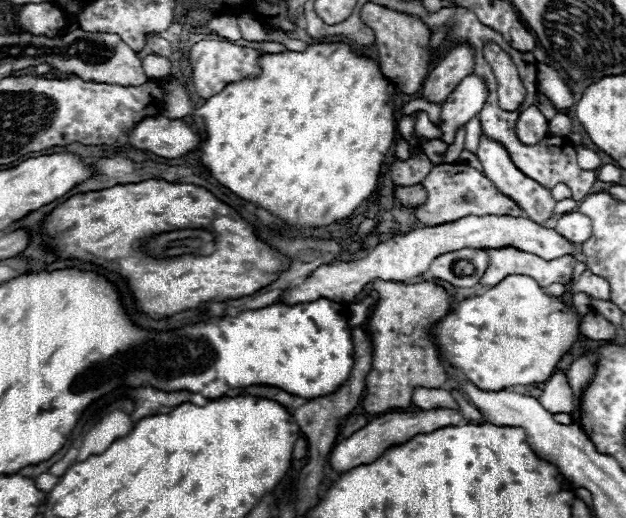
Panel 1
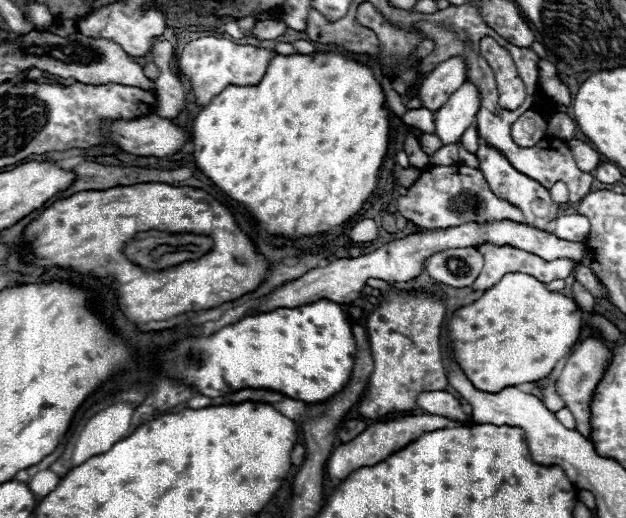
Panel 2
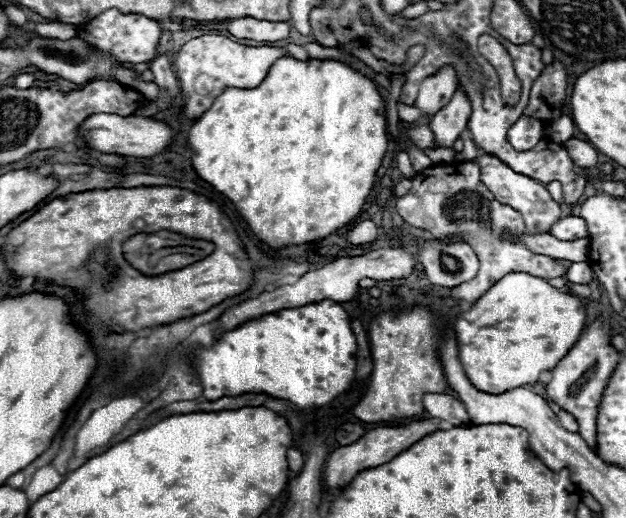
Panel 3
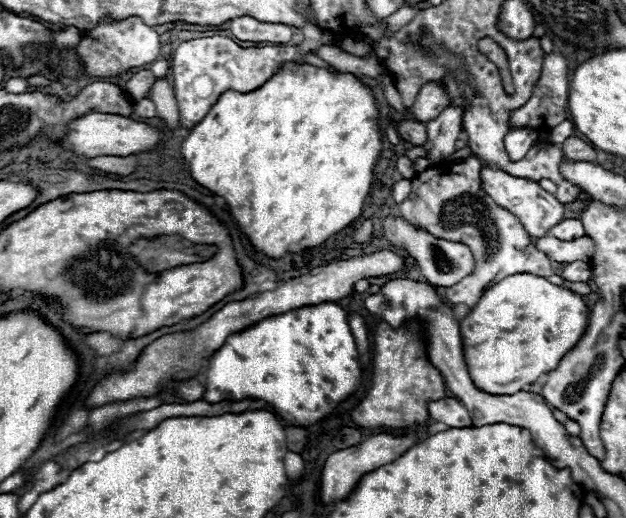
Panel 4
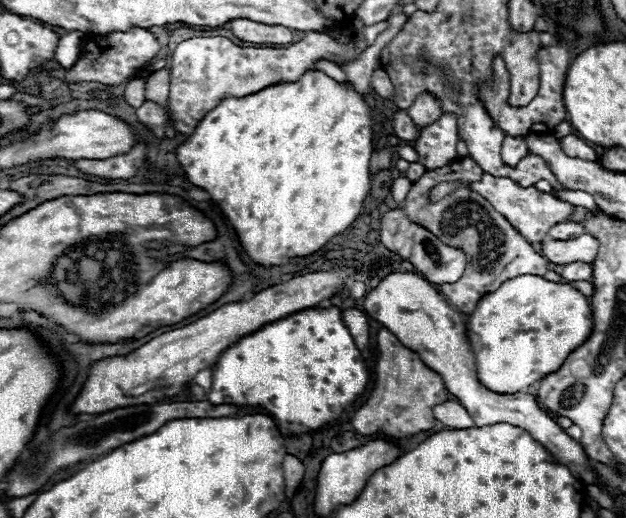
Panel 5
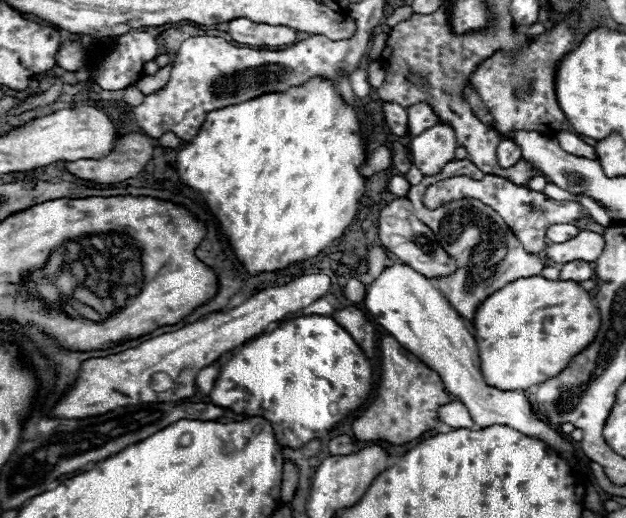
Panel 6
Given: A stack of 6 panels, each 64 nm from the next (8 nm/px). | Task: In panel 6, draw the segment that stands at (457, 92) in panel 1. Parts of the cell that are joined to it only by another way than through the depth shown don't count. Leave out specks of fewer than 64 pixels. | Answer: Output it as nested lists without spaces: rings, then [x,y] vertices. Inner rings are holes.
[[[436,124],[436,126],[428,128],[426,132],[422,132],[420,136],[412,138],[408,148],[414,156],[412,164],[424,176],[434,176],[448,162],[454,160],[456,136],[448,124]]]

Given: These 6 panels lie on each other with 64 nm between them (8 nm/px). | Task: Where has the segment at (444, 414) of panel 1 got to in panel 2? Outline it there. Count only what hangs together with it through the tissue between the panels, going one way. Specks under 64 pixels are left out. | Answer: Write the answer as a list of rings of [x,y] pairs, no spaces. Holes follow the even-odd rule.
[[[422,414],[422,416],[406,416],[406,418],[396,418],[396,420],[388,420],[388,422],[376,422],[370,428],[366,428],[362,434],[358,434],[354,440],[350,440],[348,444],[338,446],[328,462],[326,462],[326,472],[330,470],[330,478],[336,480],[344,480],[346,476],[350,476],[350,472],[362,468],[362,466],[374,466],[382,460],[386,460],[390,454],[398,452],[400,448],[408,446],[410,442],[414,442],[416,438],[420,438],[426,432],[434,432],[438,428],[446,428],[450,424],[448,418],[444,416],[432,416],[432,414]]]

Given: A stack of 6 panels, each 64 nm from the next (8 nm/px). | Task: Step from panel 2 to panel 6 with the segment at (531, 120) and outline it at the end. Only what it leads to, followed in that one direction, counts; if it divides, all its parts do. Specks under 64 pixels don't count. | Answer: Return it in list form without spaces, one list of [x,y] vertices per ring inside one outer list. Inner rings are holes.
[[[502,140],[498,144],[496,158],[498,158],[498,166],[500,168],[504,168],[504,170],[512,168],[520,160],[520,146],[516,146],[512,140]]]

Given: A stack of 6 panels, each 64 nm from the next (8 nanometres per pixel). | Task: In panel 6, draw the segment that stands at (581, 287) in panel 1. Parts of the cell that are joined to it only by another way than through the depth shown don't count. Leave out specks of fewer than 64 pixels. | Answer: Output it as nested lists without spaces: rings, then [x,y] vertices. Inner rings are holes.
[[[566,262],[560,270],[560,280],[576,280],[584,282],[594,276],[594,270],[588,262]]]

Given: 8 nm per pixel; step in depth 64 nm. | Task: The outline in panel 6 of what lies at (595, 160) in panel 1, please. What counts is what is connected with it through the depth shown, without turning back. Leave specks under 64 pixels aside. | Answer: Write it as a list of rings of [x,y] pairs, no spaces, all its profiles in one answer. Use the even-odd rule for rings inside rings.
[[[558,132],[556,134],[556,140],[560,144],[560,148],[568,154],[574,154],[574,156],[582,156],[582,158],[590,158],[590,160],[596,160],[596,152],[592,146],[588,146],[582,138],[578,138],[576,134],[572,132]]]

